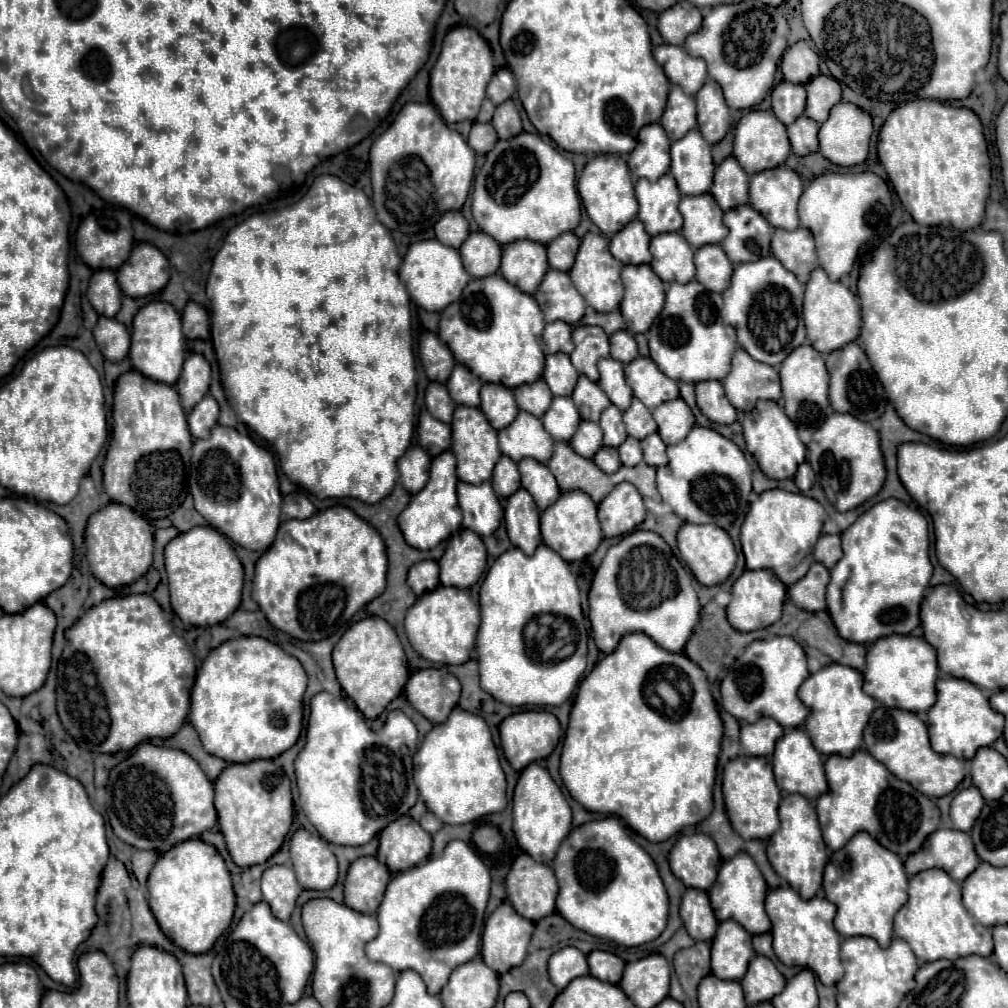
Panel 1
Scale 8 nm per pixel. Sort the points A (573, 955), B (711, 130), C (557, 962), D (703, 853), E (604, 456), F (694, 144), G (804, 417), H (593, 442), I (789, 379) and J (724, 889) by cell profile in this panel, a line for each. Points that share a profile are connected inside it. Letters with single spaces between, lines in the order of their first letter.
A C
B
D
E
F
G I
H
J

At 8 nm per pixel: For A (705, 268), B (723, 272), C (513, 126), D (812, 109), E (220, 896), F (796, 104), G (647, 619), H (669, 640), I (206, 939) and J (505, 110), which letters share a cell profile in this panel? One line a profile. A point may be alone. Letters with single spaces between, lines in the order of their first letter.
A B
C J
D
E I
F
G H

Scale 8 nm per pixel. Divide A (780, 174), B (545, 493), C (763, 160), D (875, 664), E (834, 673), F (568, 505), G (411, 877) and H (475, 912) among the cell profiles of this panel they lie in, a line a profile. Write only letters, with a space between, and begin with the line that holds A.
A
B
C
D
E
F
G H

